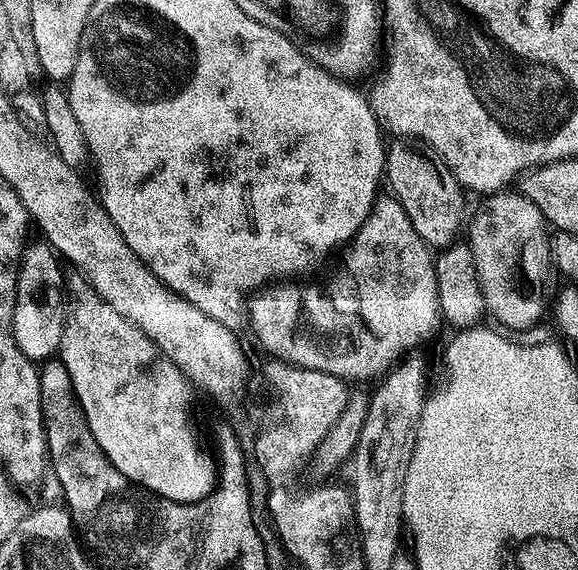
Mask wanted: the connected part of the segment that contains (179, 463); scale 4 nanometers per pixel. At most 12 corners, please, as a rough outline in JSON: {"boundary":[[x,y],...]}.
{"boundary":[[65,279],[57,358],[97,445],[178,503],[217,482],[193,384]]}

